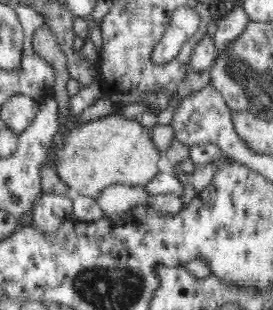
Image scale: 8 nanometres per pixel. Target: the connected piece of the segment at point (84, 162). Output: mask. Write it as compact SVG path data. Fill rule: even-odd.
M116 113L77 125L71 123L61 131L53 145L53 165L68 189L78 191L80 196L98 199L108 186L128 184L129 186L146 186L158 174L158 160L161 152L152 142L150 129L141 125L138 119L129 119Z

